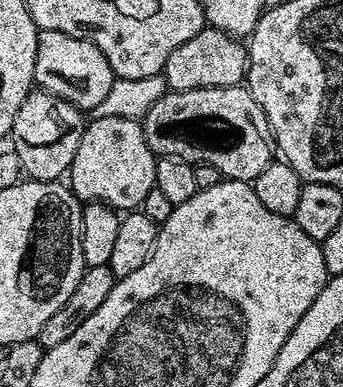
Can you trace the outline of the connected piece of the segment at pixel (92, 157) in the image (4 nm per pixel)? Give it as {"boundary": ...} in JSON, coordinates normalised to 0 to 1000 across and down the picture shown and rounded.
{"boundary":[[[268,305],[248,318],[239,367],[227,367],[227,388],[216,388],[204,483],[239,522],[315,527],[341,543],[397,543],[417,530],[426,501],[455,481],[452,437],[455,401],[426,367],[420,323],[408,310]]]}

